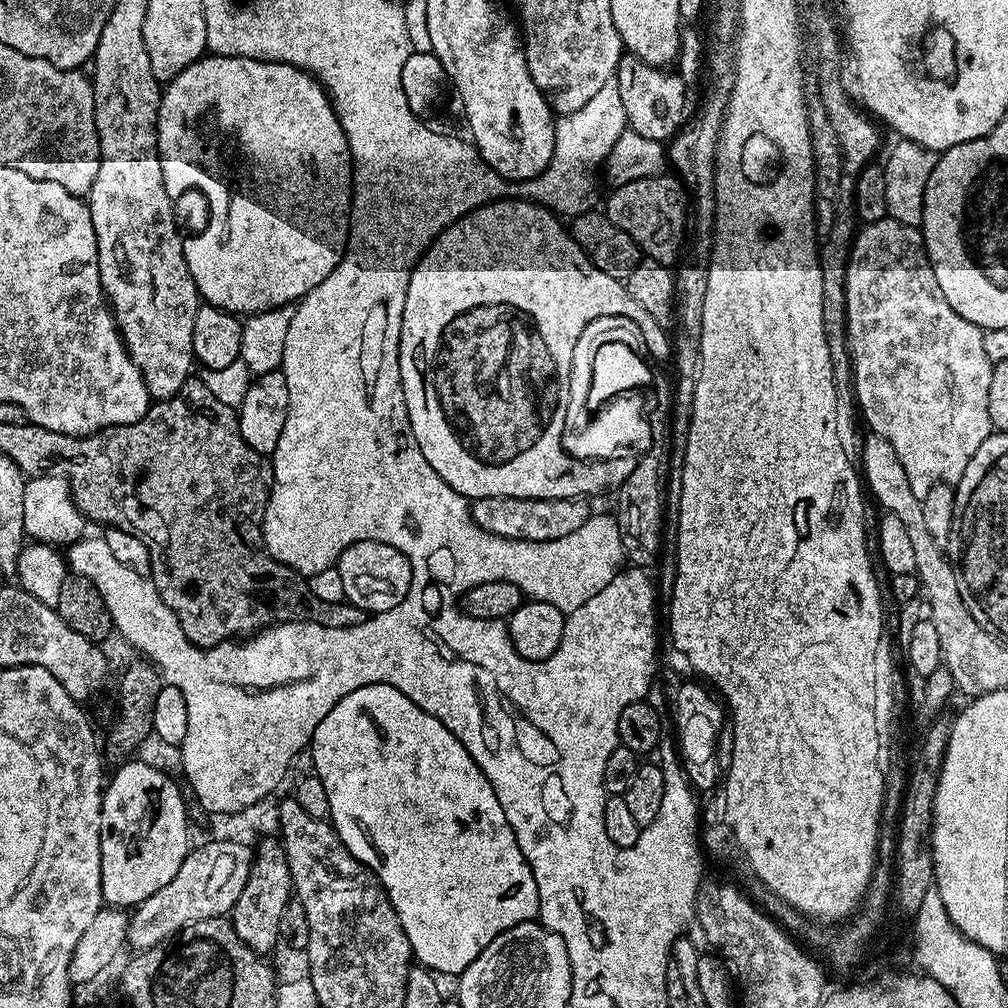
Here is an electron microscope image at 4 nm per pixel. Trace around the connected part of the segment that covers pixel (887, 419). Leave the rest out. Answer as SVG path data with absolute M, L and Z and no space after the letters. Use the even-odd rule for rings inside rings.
M891 218L865 224L855 233L848 253L848 273L844 289L848 311L846 343L852 362L854 380L856 376L856 400L860 403L861 410L864 411L865 422L872 427L871 431L875 435L884 437L894 446L894 454L898 454L898 462L902 462L902 470L906 470L906 478L910 478L910 490L914 490L916 496L923 498L936 484L954 486L962 477L962 472L973 457L975 450L994 432L988 413L990 378L994 365L986 358L986 350L982 350L985 329L978 327L974 322L966 322L966 318L962 318L962 314L958 314L954 306L946 302L946 297L942 294L942 286L938 286L938 278L934 278L932 263L928 261L928 252L924 249L923 231Z

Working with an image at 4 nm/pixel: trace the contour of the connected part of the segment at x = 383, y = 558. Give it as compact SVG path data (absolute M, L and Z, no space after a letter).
M354 542L346 546L346 550L342 550L334 566L342 578L345 601L358 606L365 614L394 610L394 606L398 606L402 598L406 598L412 585L412 567L406 554L402 554L402 550L394 546L386 546L386 542Z

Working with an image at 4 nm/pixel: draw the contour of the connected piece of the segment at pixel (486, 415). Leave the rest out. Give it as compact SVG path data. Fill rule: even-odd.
M497 200L477 208L467 216L455 221L445 228L431 244L428 251L416 262L410 274L410 282L406 286L406 306L402 310L402 330L400 331L400 381L406 398L406 410L410 418L410 426L414 438L418 442L418 450L422 450L422 458L430 462L430 466L458 494L472 500L490 498L491 496L509 496L510 498L593 498L599 492L611 493L619 489L626 478L630 478L630 470L634 470L637 457L632 454L616 454L609 459L579 460L563 448L564 415L567 414L567 400L570 397L570 374L574 346L578 346L580 332L586 330L590 322L607 316L626 318L638 334L642 334L645 353L653 361L664 360L673 355L674 348L665 329L638 302L628 299L627 291L622 290L621 283L609 274L604 274L598 266L592 264L587 254L576 244L575 238L567 227L560 225L548 209L539 204L531 204L529 200Z

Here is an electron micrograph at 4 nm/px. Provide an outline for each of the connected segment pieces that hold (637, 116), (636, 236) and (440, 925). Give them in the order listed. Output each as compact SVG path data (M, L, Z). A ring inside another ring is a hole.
M625 54L620 57L615 78L618 82L618 94L622 98L622 110L626 110L627 127L633 132L642 134L642 138L661 142L671 141L686 120L683 114L686 87L677 73L655 68L636 56Z
M675 175L651 176L612 188L606 215L634 240L649 260L671 265L686 236L686 189Z
M371 684L346 694L346 698L342 698L342 702L338 702L338 706L334 706L334 710L330 710L330 714L326 714L322 722L318 722L310 749L316 767L315 776L322 782L322 786L326 786L326 795L330 797L332 827L336 829L350 854L354 854L354 858L363 862L380 879L384 893L388 895L398 914L398 922L402 922L402 930L406 930L413 957L423 967L436 974L445 972L452 978L459 977L466 970L466 966L470 966L470 962L474 962L474 958L478 958L478 954L482 954L482 950L490 946L494 938L498 938L498 934L519 924L535 921L539 917L540 899L534 874L530 870L528 859L518 846L518 838L514 838L510 822L506 822L506 810L502 810L502 802L498 802L494 786L490 786L486 774L480 769L476 759L468 753L468 748L462 746L460 739L450 730L446 730L446 726L442 726L438 718L426 714L426 710L410 702L410 698L402 694L402 690L389 684Z

